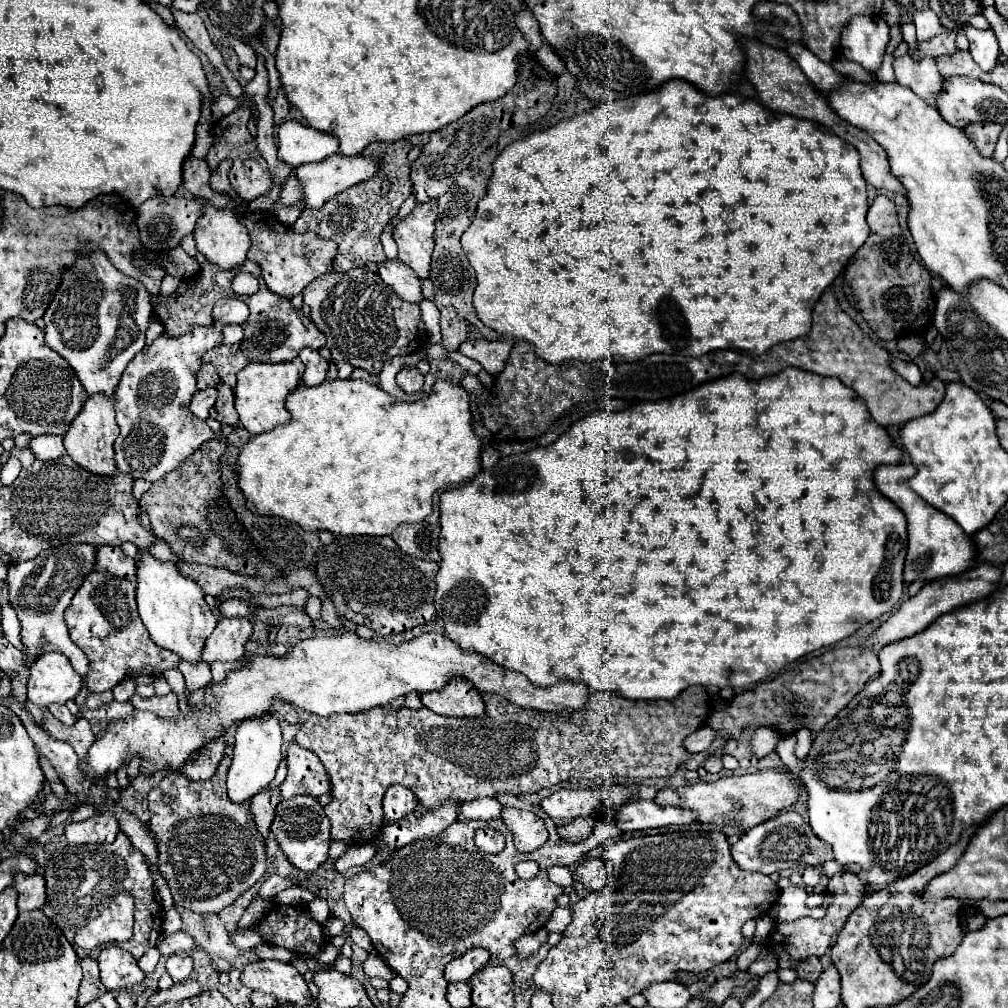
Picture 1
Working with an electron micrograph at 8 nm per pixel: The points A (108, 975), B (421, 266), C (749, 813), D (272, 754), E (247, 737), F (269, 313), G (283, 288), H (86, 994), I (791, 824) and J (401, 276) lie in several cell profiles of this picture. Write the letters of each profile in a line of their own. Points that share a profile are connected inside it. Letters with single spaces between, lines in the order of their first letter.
A
B
C
D E
F
G
H
I
J

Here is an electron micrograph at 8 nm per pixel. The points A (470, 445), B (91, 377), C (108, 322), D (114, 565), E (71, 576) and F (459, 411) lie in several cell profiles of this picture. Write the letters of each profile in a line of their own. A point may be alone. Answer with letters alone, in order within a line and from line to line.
A F
B C
D
E

